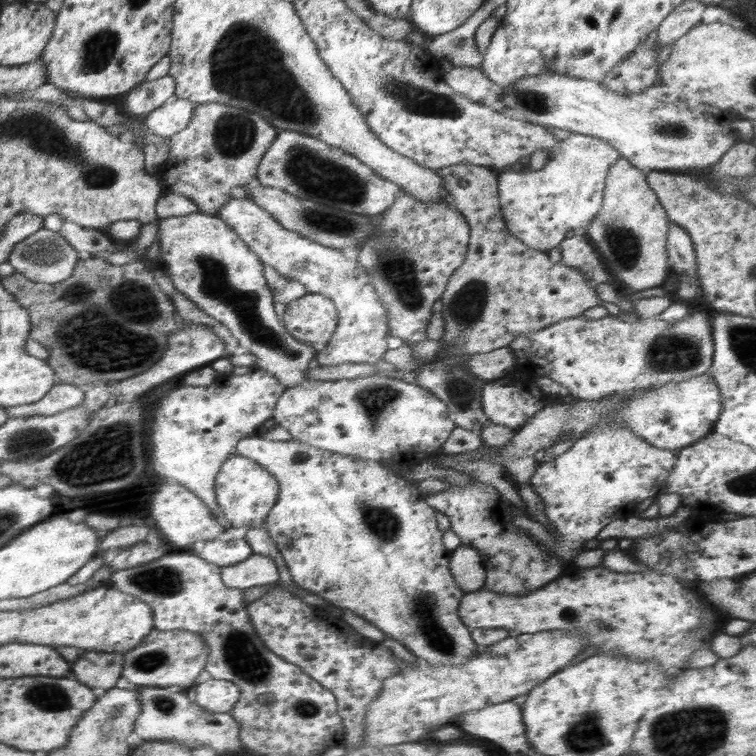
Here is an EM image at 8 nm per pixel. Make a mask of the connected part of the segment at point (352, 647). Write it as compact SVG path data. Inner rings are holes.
M273 588L262 598L247 605L252 626L259 639L274 653L288 662L299 666L310 678L331 690L337 700L337 713L343 722L345 742L348 751L362 746L366 733L365 714L373 700L378 698L385 680L399 673L399 666L390 648L385 643L368 641L358 634L347 622L335 618L327 609L306 604L291 591Z

